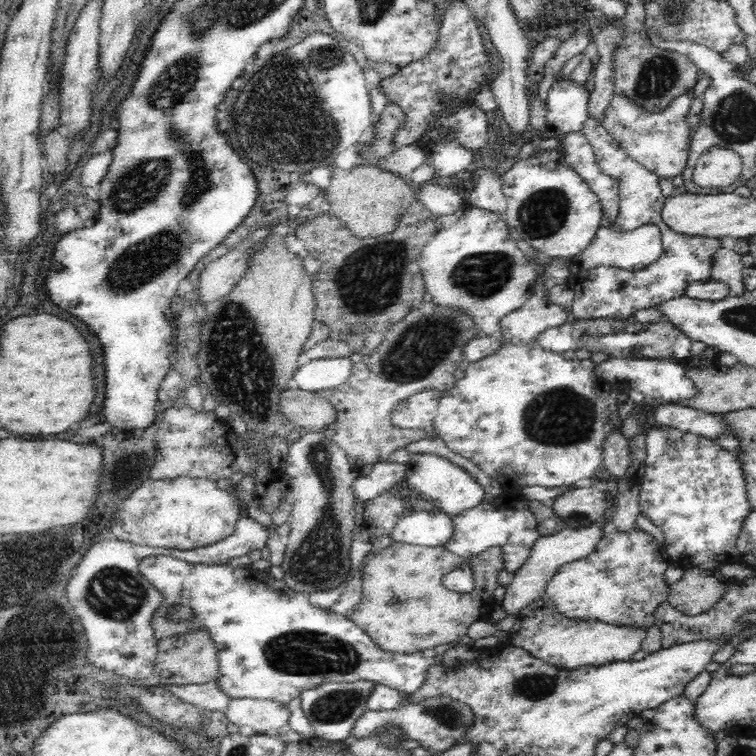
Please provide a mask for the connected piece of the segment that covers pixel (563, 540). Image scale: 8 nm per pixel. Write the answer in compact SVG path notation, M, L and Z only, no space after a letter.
M602 518L588 526L582 526L582 528L566 526L560 532L541 536L536 540L528 560L524 562L522 568L512 574L512 580L506 586L504 598L500 602L506 610L506 614L518 614L522 608L541 597L548 580L558 572L559 566L588 556L596 548L596 544L602 540L607 529L609 528L604 528L604 519Z

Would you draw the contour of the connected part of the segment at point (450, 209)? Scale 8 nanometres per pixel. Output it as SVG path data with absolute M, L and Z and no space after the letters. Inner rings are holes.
M426 182L419 187L418 200L426 205L426 208L432 209L438 216L449 215L456 212L465 204L458 186L441 186L432 182Z

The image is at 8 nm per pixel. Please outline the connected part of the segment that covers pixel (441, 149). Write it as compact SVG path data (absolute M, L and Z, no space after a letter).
M456 138L446 144L436 144L432 150L432 162L436 168L436 175L440 177L455 177L460 171L466 172L466 168L473 161L475 152L464 148L464 145Z

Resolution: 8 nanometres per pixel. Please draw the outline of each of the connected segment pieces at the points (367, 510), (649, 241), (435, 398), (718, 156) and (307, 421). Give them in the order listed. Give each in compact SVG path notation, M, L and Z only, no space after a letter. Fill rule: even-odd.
M404 478L398 480L368 500L353 500L353 517L355 526L365 531L371 538L390 536L396 524L408 514L418 512L420 508L412 498L423 498Z
M644 224L626 236L620 236L615 230L602 227L592 240L592 244L584 252L574 256L571 262L584 270L592 270L598 266L614 266L624 271L639 271L650 266L662 256L664 252L662 243L661 229L656 224Z
M443 391L417 392L400 401L391 410L391 425L398 428L422 430L426 440L441 440L434 424Z
M710 148L697 161L692 180L701 188L730 187L742 174L742 166L742 158L734 150Z
M284 390L280 394L280 411L309 432L325 433L338 420L338 411L328 399L306 390Z

